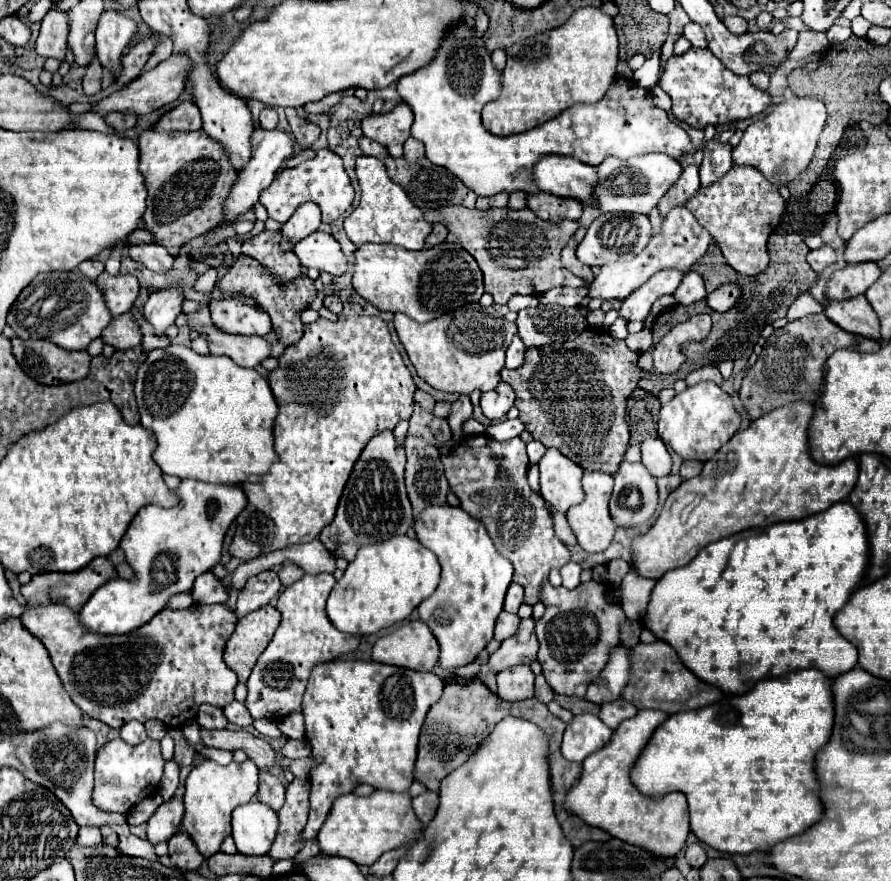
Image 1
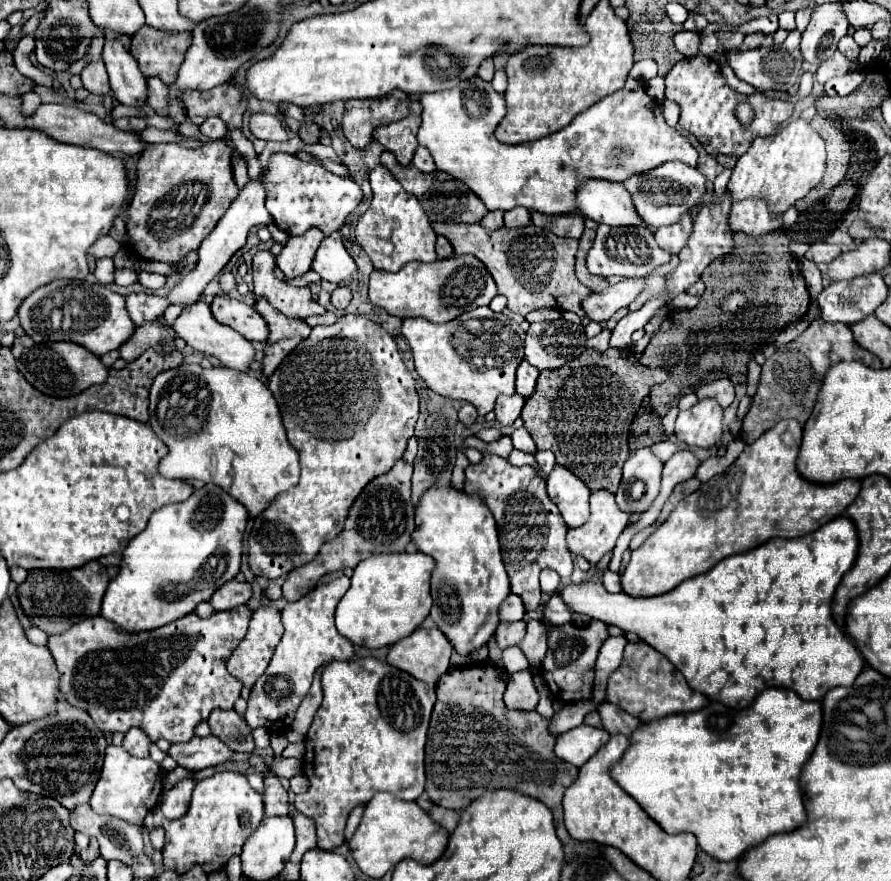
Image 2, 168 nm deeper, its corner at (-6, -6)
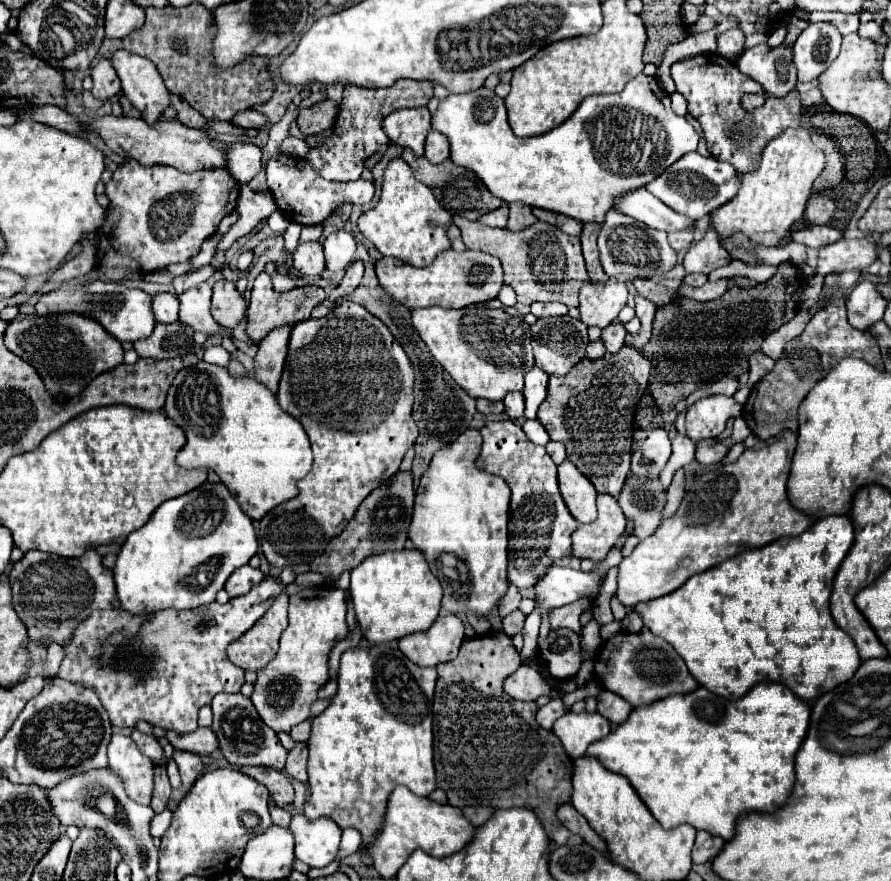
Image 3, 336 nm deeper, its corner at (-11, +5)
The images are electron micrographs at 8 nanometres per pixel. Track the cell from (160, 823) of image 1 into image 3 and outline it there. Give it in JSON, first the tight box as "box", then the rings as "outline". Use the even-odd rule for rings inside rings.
{"box":[172,752,204,792],"outline":[[[174,752],[172,758],[174,758],[174,762],[180,768],[182,788],[184,788],[184,792],[188,792],[192,788],[194,780],[202,774],[204,764],[202,764],[202,760],[196,754],[190,754],[190,752]]]}

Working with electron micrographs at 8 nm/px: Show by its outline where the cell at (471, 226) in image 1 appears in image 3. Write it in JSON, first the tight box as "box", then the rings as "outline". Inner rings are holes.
{"box":[452,216,588,308],"outline":[[[454,216],[452,220],[460,228],[466,248],[488,252],[502,262],[504,282],[514,288],[518,302],[562,302],[568,308],[578,306],[578,292],[582,284],[588,282],[588,274],[584,268],[580,240],[576,236],[568,236],[546,222],[536,222],[532,228],[512,232],[508,228],[484,226],[478,220],[470,222],[460,216]]]}

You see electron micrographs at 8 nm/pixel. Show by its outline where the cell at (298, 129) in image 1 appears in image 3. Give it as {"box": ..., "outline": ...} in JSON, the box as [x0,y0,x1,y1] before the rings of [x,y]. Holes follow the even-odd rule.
{"box":[296,100,338,136],"outline":[[[324,100],[320,104],[300,110],[296,122],[298,122],[300,132],[304,136],[310,136],[310,134],[320,134],[320,132],[328,130],[334,124],[336,114],[338,114],[338,106],[330,100]]]}

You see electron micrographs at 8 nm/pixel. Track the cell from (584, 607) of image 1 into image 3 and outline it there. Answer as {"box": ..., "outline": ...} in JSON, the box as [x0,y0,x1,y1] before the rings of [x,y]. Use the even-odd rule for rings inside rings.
{"box":[540,630,582,680],"outline":[[[552,630],[540,644],[540,656],[548,666],[548,672],[556,680],[570,680],[578,674],[582,664],[580,636],[572,630]]]}

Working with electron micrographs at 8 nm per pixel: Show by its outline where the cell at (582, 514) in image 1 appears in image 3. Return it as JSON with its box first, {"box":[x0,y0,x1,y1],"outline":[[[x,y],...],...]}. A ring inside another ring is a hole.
{"box":[572,494,626,560],"outline":[[[598,494],[598,518],[590,524],[580,524],[572,534],[572,550],[576,558],[604,560],[616,538],[624,532],[626,516],[614,496]]]}

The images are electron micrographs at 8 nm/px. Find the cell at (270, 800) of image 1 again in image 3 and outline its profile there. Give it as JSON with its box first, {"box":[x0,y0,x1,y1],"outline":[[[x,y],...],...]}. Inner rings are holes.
{"box":[242,766,294,806],"outline":[[[242,766],[242,772],[252,776],[254,780],[258,780],[260,784],[264,784],[270,790],[270,794],[278,806],[292,804],[294,788],[286,774],[282,774],[274,768],[264,768],[264,766]]]}

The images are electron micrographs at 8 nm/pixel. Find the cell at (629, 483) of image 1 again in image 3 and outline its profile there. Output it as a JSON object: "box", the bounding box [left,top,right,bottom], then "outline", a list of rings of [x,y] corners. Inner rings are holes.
{"box":[632,428,670,478],"outline":[[[656,428],[632,452],[632,474],[642,478],[658,478],[670,460],[670,440],[664,428]]]}

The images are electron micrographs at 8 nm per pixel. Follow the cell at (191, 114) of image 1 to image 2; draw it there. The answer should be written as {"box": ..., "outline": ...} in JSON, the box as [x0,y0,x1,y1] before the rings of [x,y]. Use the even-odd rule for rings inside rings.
{"box":[199,117,227,139],"outline":[[[209,117],[201,127],[199,131],[209,137],[209,139],[225,139],[227,135],[227,125],[219,119],[219,117]]]}

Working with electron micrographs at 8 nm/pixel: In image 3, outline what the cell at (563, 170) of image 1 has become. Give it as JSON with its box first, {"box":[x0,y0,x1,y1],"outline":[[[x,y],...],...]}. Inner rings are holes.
{"box":[612,188,694,232],"outline":[[[636,188],[632,192],[624,192],[624,196],[616,196],[616,204],[612,208],[624,212],[626,216],[632,216],[638,222],[644,222],[650,228],[664,232],[676,232],[694,224],[694,220],[670,210],[646,188]]]}

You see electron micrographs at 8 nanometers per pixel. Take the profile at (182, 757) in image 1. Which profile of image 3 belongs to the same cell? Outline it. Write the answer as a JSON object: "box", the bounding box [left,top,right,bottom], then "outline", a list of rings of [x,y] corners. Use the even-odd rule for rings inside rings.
{"box":[166,728,218,756],"outline":[[[196,728],[196,732],[190,732],[190,734],[168,732],[166,738],[170,740],[170,744],[176,750],[192,752],[198,756],[212,754],[218,748],[218,740],[216,740],[216,734],[212,732],[212,728]]]}

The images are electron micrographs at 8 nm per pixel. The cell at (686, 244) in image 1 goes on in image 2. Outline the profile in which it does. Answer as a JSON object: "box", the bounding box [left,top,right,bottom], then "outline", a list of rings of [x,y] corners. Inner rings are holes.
{"box":[581,277,647,323],"outline":[[[641,277],[641,279],[621,279],[617,283],[611,283],[601,293],[591,293],[589,297],[585,297],[581,301],[581,309],[585,311],[585,315],[591,321],[605,323],[619,309],[629,307],[633,303],[633,299],[643,291],[645,279],[647,277]]]}

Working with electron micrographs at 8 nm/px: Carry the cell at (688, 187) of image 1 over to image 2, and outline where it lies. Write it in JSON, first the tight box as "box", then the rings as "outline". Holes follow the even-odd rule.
{"box":[655,215,693,255],"outline":[[[683,215],[683,219],[669,227],[659,227],[655,233],[655,241],[663,251],[669,251],[673,255],[679,255],[679,251],[687,245],[687,239],[691,235],[693,221],[691,215]]]}

